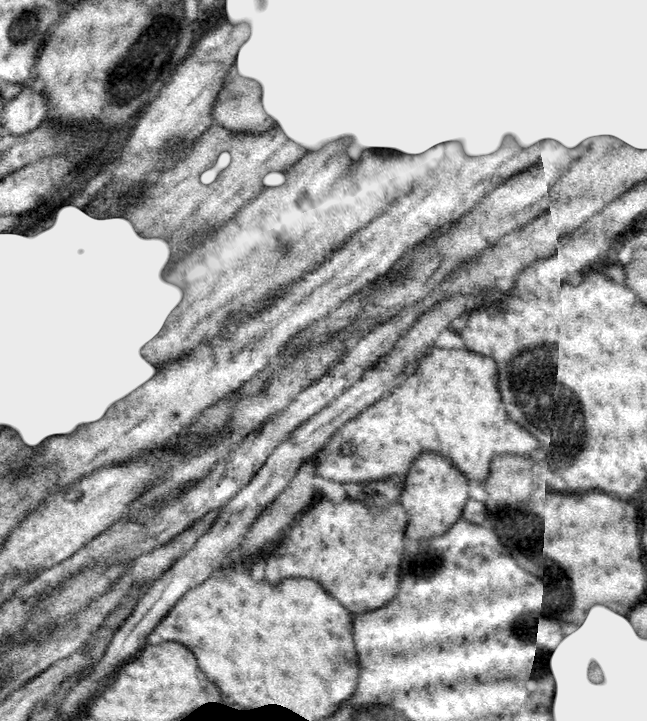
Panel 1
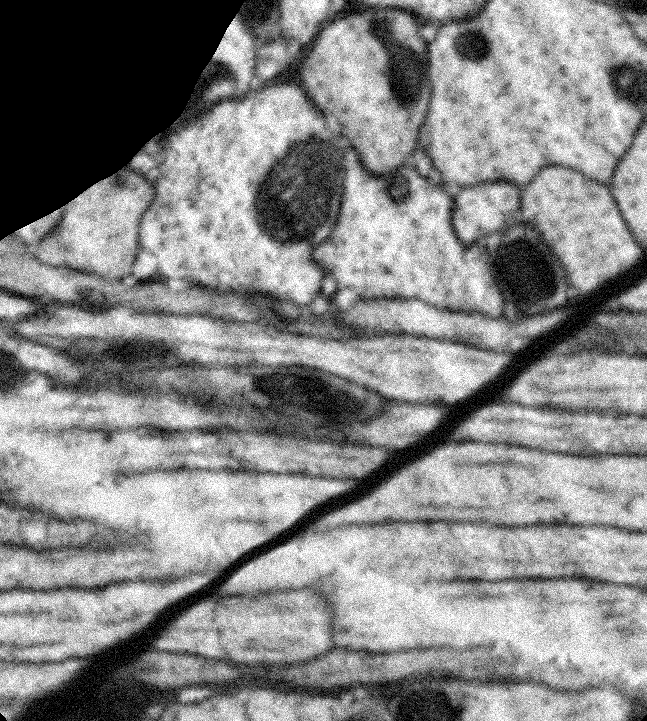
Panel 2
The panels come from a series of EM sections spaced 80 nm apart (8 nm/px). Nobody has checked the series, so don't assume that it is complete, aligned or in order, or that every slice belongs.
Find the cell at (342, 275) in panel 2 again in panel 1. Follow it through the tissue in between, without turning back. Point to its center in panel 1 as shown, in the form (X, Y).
(447, 404)

